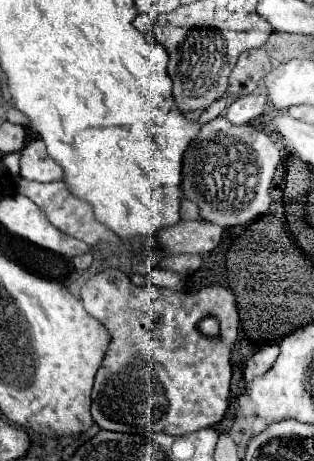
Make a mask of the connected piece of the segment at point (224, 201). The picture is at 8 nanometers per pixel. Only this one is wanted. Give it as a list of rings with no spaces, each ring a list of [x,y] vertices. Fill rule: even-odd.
[[[215,117],[203,125],[183,157],[183,193],[201,207],[201,217],[221,227],[247,225],[265,215],[271,205],[269,187],[281,159],[277,145],[255,125],[233,125]],[[237,133],[237,135],[235,135]]]

